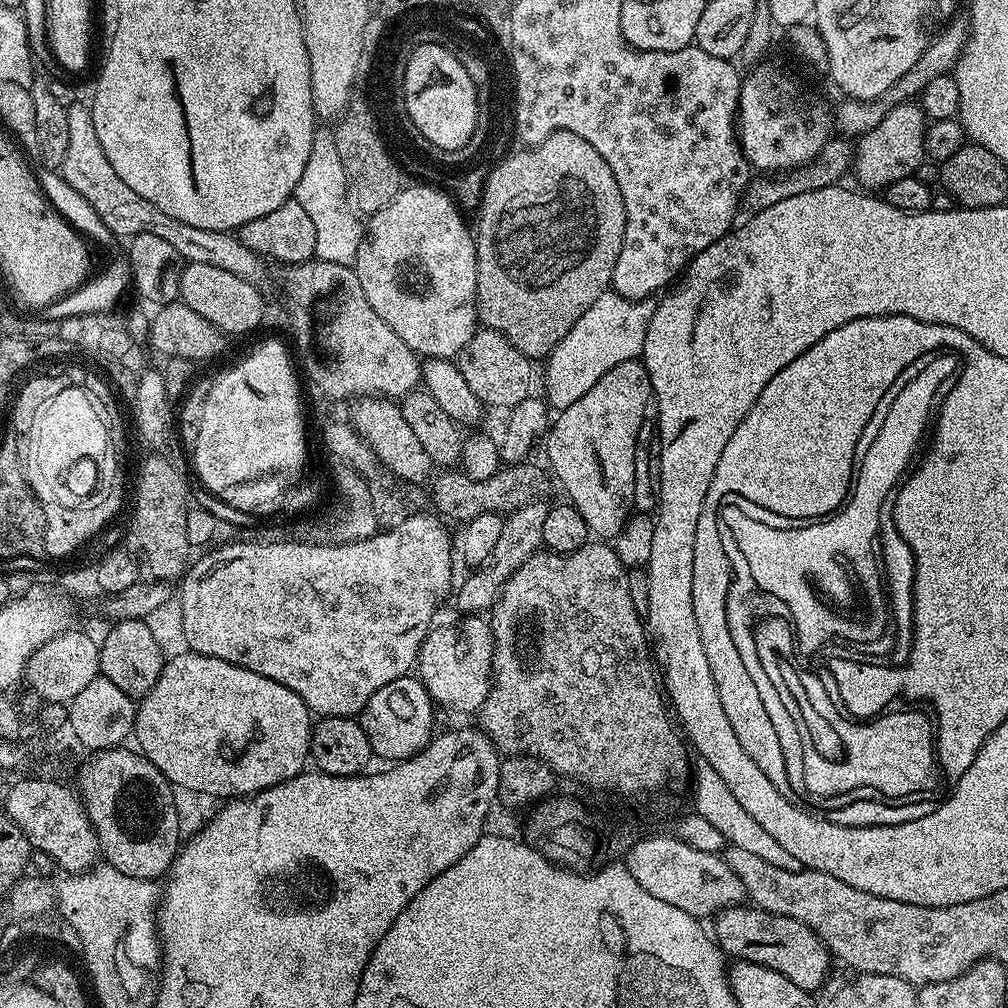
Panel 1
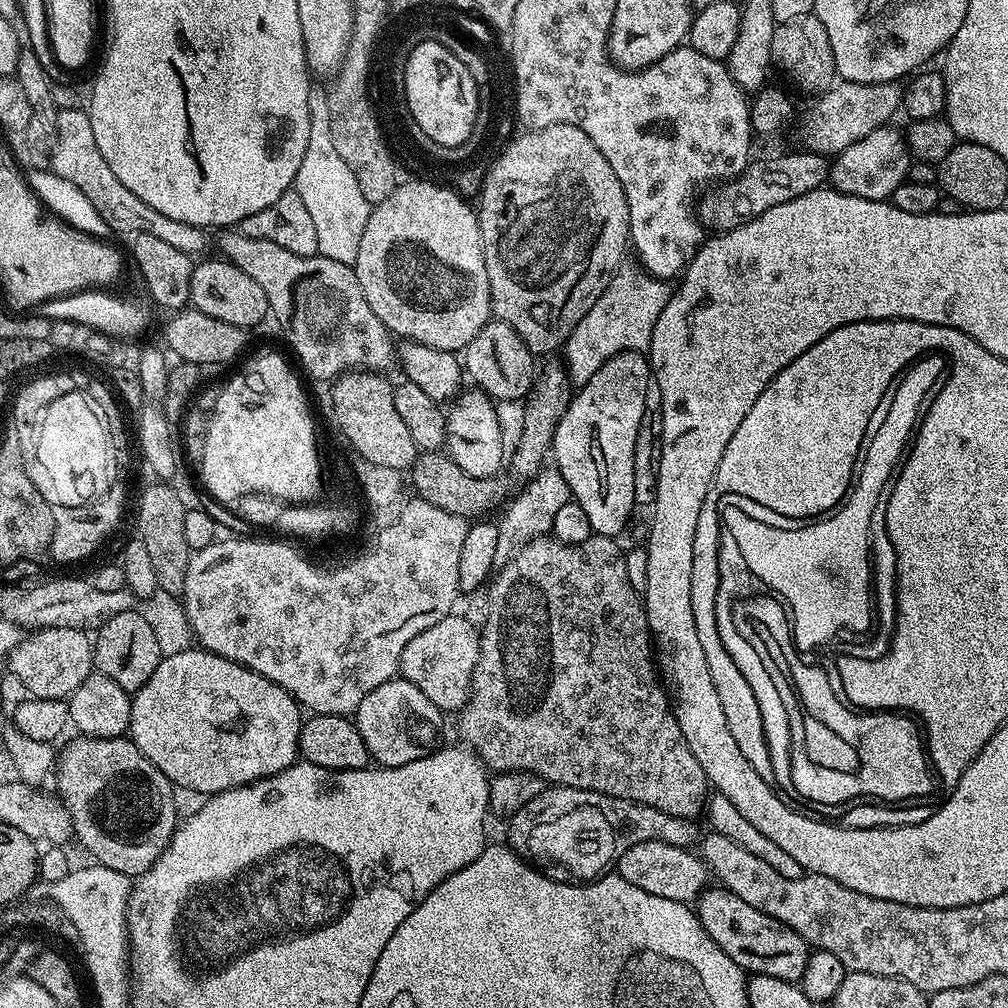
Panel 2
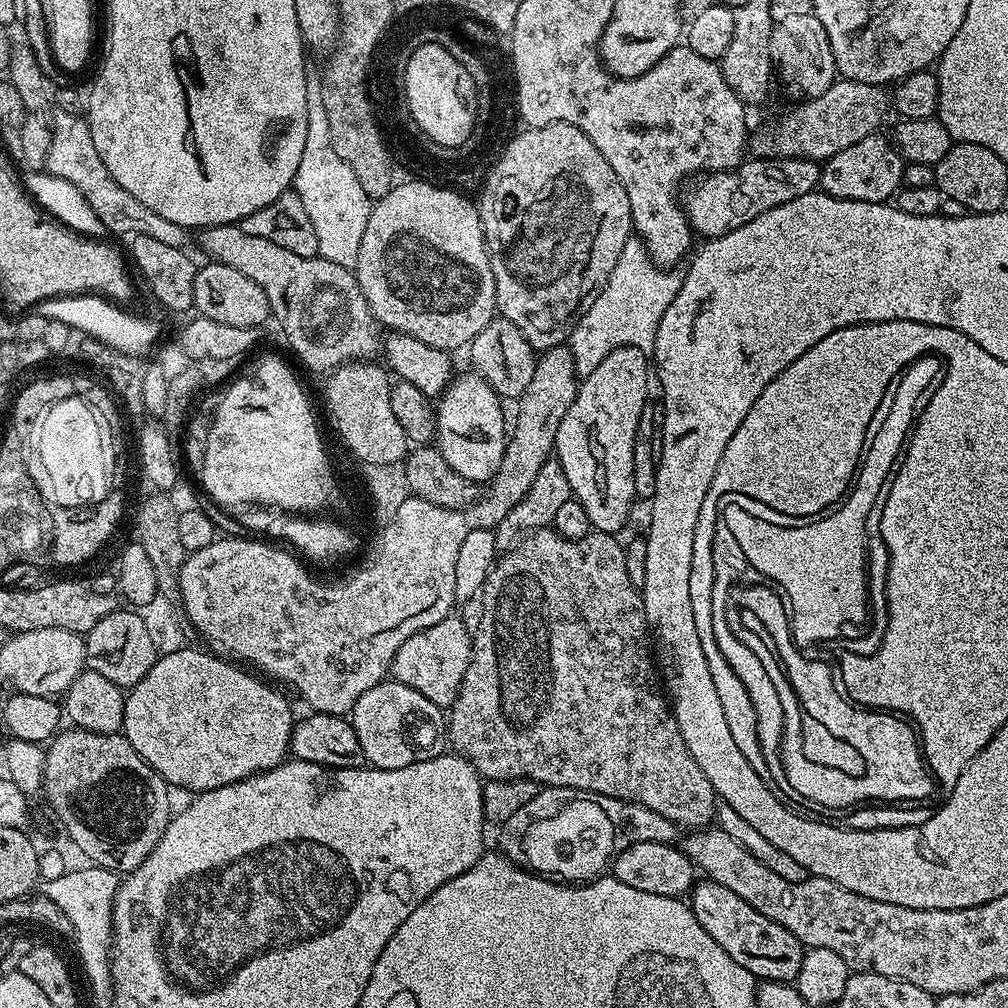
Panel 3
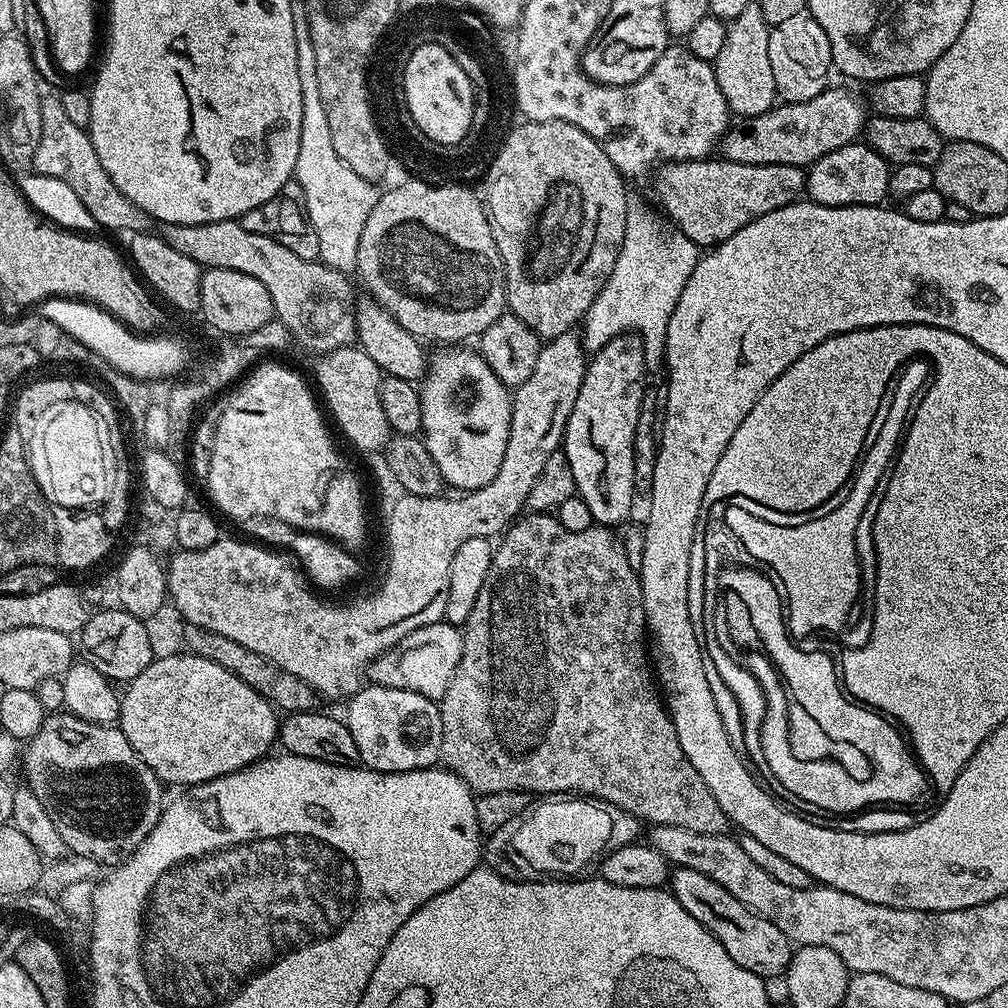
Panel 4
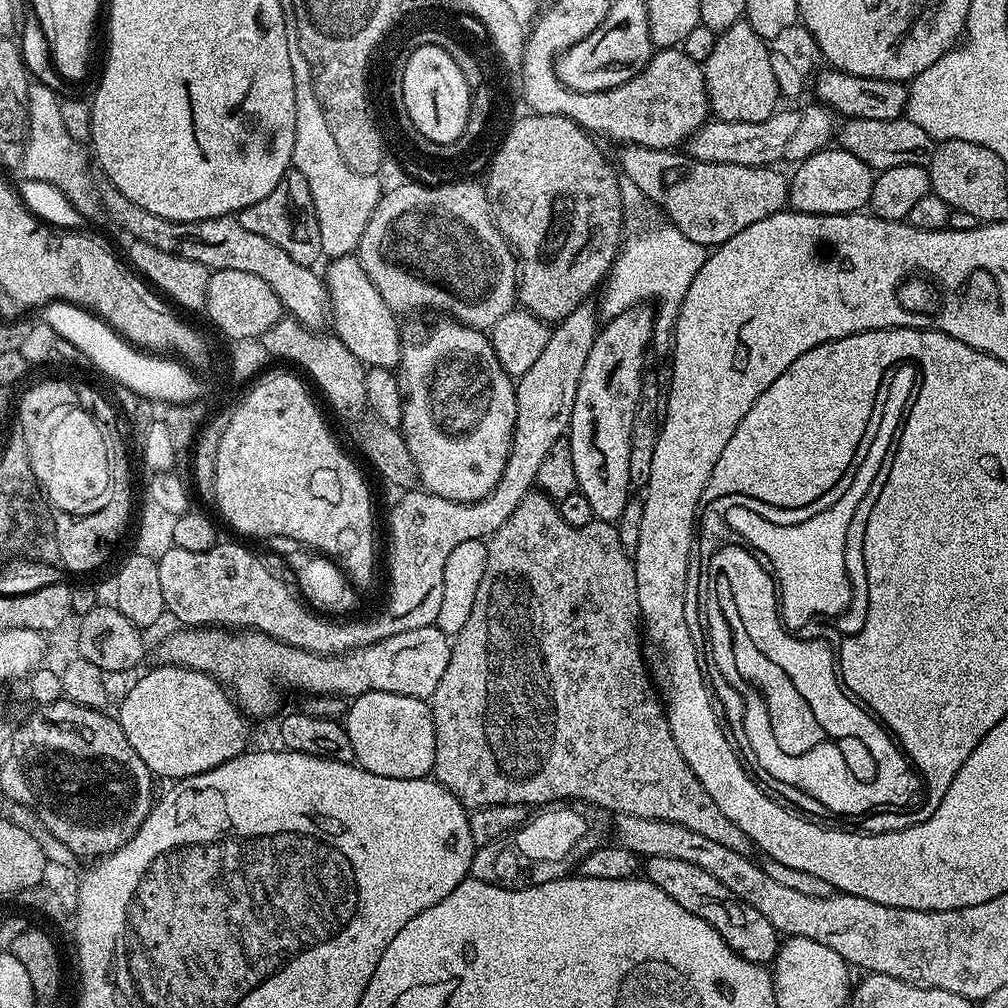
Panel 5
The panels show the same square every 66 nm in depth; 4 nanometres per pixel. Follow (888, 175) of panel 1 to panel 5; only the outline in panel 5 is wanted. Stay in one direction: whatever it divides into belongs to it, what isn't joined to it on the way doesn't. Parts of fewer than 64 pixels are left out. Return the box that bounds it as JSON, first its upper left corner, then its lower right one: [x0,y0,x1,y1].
[788,146,874,214]

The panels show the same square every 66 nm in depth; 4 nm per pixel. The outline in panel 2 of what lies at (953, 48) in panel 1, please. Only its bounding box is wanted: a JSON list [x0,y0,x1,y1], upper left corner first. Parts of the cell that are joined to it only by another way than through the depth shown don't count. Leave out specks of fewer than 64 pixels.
[807,80,905,158]

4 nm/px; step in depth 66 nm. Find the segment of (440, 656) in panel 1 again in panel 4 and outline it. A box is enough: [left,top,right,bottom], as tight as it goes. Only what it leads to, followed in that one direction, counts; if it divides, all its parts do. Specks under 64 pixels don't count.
[370,622,463,702]

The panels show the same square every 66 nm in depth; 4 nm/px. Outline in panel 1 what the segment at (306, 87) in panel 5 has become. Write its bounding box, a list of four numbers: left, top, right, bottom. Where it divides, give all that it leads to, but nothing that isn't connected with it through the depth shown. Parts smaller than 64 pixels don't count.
[294,132,365,265]

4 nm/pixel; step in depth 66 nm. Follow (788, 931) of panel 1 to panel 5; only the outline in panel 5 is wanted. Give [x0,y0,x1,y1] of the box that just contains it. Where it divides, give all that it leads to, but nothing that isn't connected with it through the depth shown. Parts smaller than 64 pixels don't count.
[646,856,782,966]

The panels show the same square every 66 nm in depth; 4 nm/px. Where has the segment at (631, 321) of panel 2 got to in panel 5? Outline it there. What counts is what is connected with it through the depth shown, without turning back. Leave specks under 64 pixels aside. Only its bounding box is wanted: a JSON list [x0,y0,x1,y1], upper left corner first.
[598,179,710,357]

